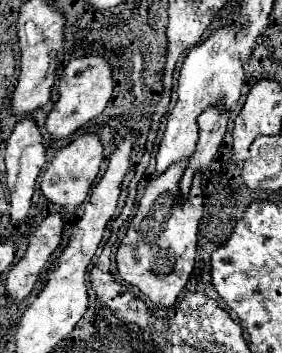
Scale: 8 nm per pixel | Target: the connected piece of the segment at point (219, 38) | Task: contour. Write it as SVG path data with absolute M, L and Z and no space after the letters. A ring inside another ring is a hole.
M231 29L215 31L207 41L195 45L185 57L179 81L177 81L177 103L169 113L163 139L157 149L157 173L165 173L173 163L187 161L197 145L197 117L209 107L219 107L231 111L239 101L245 69L239 61L239 55L233 51L235 33Z

